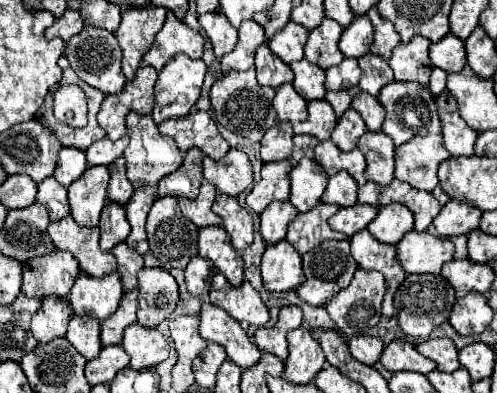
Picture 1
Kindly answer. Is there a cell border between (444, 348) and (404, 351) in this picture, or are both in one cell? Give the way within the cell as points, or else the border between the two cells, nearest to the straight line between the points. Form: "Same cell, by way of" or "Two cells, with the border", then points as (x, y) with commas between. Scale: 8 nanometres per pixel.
Two cells, with the border (415, 342), (416, 349), (421, 354), (423, 354), (423, 356), (426, 356), (427, 358), (434, 360), (436, 362), (437, 369)

